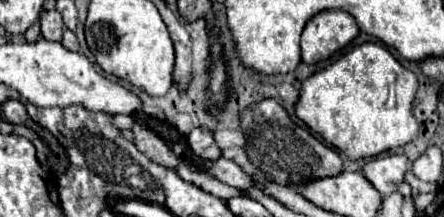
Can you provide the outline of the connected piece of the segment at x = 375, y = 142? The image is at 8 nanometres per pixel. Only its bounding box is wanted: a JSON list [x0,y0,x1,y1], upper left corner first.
[296,43,418,161]

